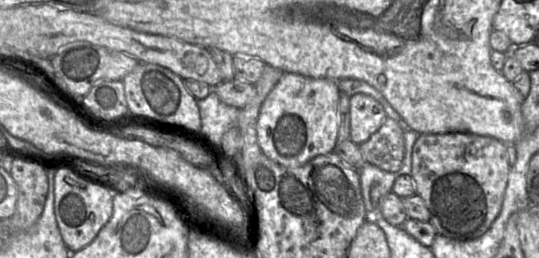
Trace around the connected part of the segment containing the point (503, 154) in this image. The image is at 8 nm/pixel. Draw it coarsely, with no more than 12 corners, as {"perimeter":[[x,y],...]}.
{"perimeter":[[419,134],[415,194],[438,235],[466,241],[499,215],[506,144]]}

